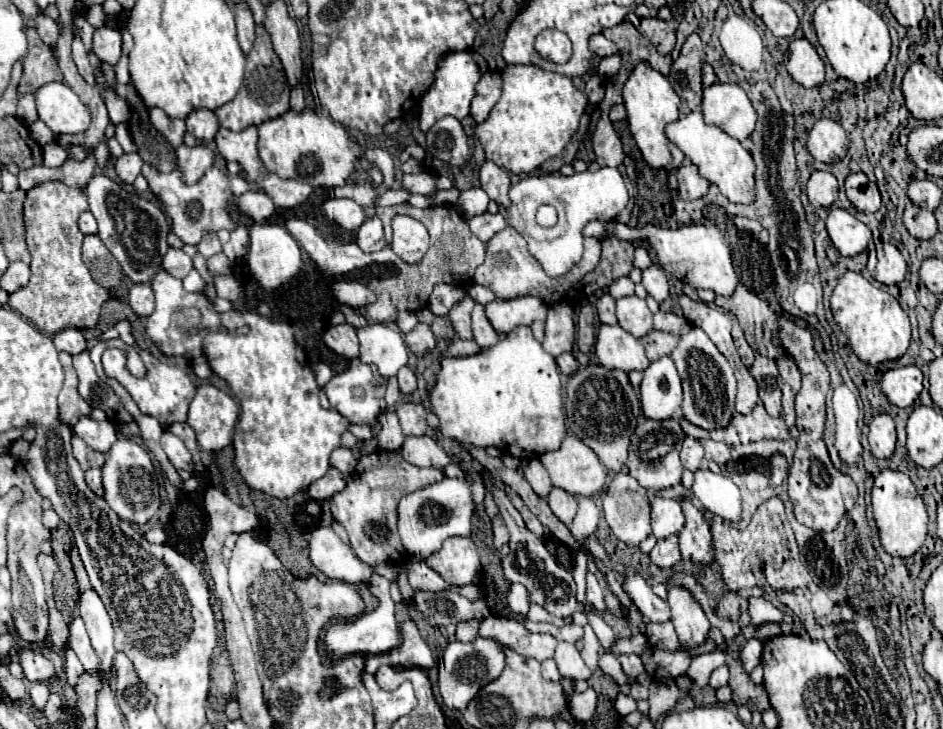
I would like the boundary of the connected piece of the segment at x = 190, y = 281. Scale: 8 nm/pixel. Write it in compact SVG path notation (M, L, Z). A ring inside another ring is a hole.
M192 270L182 280L182 284L184 284L184 290L188 290L188 292L202 292L202 288L204 288L204 280L202 280L202 276L196 270Z

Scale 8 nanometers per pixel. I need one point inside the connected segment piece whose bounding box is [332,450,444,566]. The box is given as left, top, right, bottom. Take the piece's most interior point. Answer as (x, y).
(366, 508)

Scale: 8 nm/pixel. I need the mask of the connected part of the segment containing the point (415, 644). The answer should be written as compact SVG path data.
M402 622L400 632L402 632L400 646L392 648L390 652L384 652L384 654L368 654L366 656L366 664L364 664L366 672L376 674L376 670L382 664L388 664L388 666L400 664L404 668L424 668L424 670L430 670L436 664L432 650L418 634L418 628L414 622Z

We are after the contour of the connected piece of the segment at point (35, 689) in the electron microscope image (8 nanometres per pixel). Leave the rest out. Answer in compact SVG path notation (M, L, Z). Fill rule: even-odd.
M36 682L30 686L30 700L36 708L44 708L46 706L46 700L48 700L48 694L50 694L50 688L46 682Z

